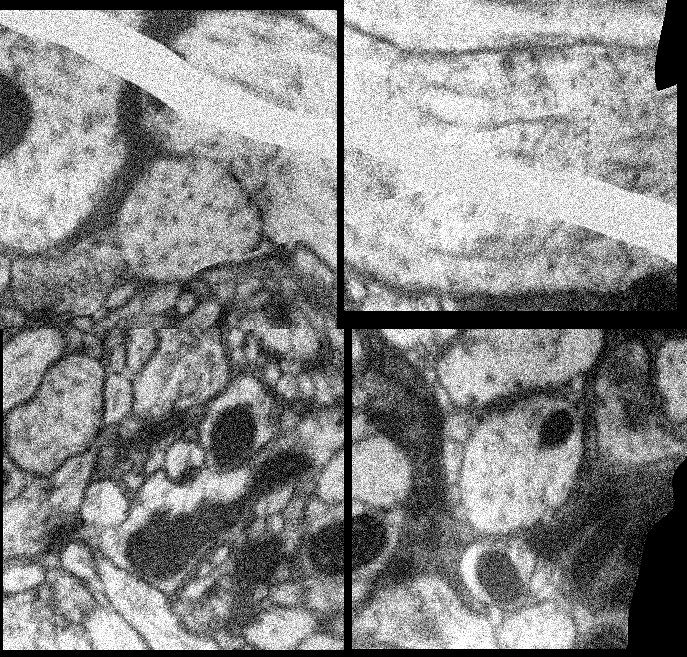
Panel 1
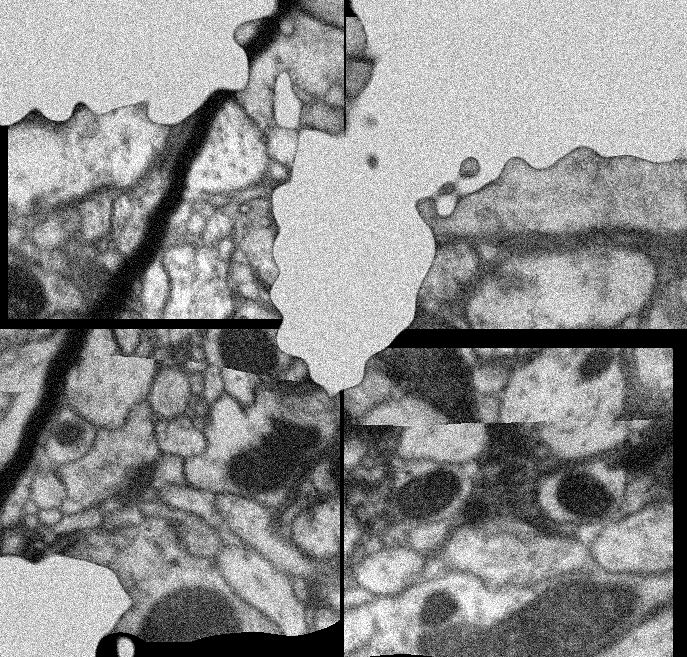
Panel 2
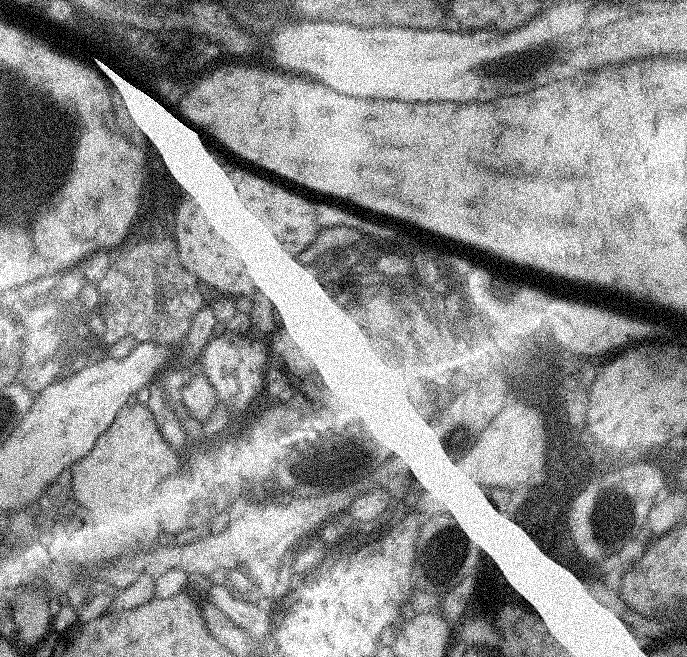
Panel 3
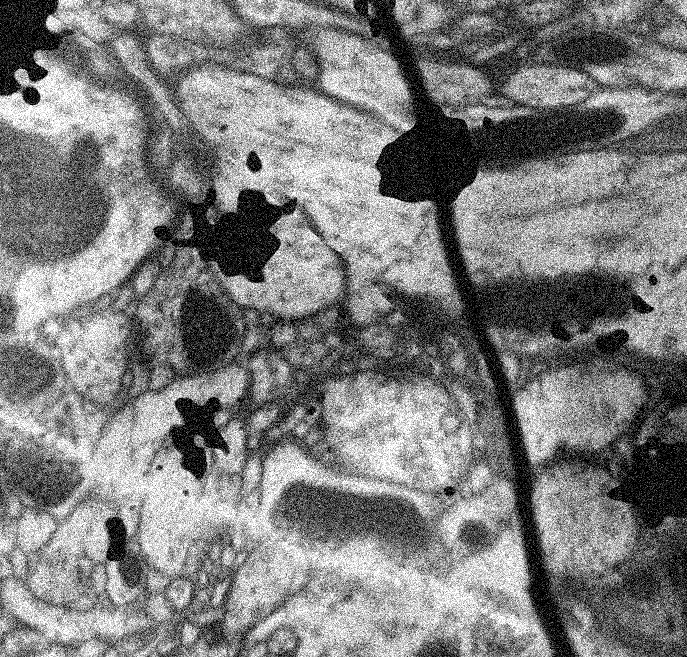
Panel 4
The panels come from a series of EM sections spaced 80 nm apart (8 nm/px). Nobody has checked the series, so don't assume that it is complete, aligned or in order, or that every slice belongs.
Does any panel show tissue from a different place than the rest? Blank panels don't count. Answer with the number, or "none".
none

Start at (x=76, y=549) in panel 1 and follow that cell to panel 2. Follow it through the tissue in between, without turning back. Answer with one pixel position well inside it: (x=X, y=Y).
(x=185, y=499)

